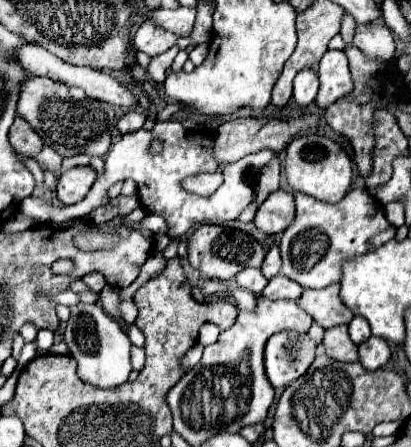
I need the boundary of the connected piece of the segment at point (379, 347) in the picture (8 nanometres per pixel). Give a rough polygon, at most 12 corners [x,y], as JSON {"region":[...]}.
{"region":[[370,337],[358,345],[360,363],[376,371],[388,363],[390,347]]}

